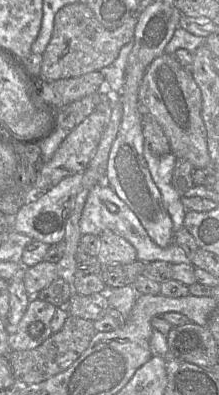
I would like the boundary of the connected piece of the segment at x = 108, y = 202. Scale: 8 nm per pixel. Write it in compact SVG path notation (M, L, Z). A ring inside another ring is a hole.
M105 182L99 183L89 190L79 221L82 235L100 235L104 230L111 230L128 240L136 249L137 259L144 263L165 261L171 264L192 264L184 251L174 242L162 248L155 244L148 236L135 213Z

